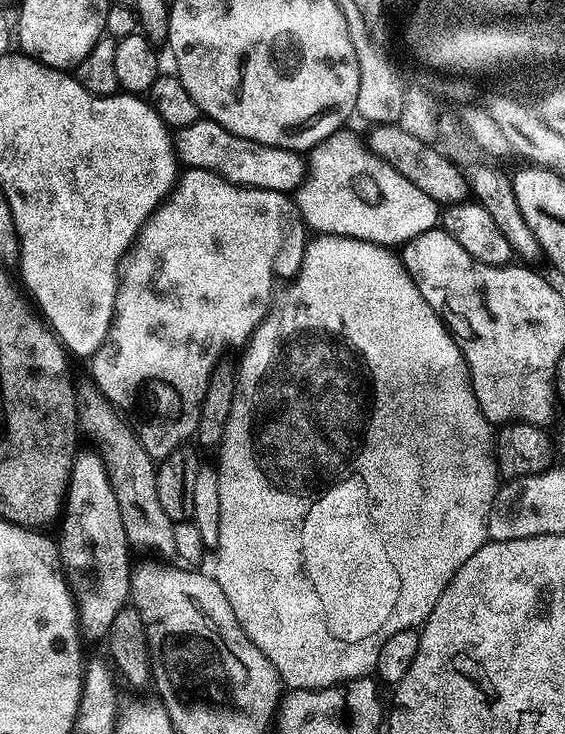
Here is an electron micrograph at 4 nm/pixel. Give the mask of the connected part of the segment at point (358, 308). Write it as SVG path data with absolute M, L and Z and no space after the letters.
M316 234L305 243L302 266L300 271L295 273L294 279L291 281L293 284L289 286L284 301L281 304L279 301L269 311L263 322L254 330L252 339L243 349L242 355L244 357L240 360L240 368L235 369L234 402L230 406L230 418L226 421L226 434L218 449L220 461L215 461L214 464L218 478L218 498L222 505L222 522L218 526L218 546L214 549L216 581L218 586L222 586L222 594L226 594L226 602L230 602L230 606L234 610L242 630L250 638L250 642L254 642L254 646L258 646L258 650L262 650L262 654L266 654L266 658L270 658L270 662L280 674L281 681L292 690L298 688L334 688L346 680L358 680L362 676L375 673L378 654L382 654L382 646L386 643L386 638L398 634L398 630L419 629L423 625L424 619L430 614L430 610L434 610L434 602L438 602L438 598L442 598L442 590L446 590L446 586L450 586L450 582L456 571L462 566L462 562L466 562L466 558L470 558L470 554L474 554L474 550L481 548L488 538L488 515L491 512L492 502L498 489L498 473L492 454L493 425L489 424L487 418L482 414L482 410L478 406L478 398L474 398L474 390L468 377L468 367L464 361L464 356L460 353L460 348L456 345L456 340L449 332L447 324L430 306L430 302L426 302L426 298L422 298L416 281L410 278L399 259L393 255L391 257L388 252L389 249L383 244L371 244L365 240L355 240L345 236Z

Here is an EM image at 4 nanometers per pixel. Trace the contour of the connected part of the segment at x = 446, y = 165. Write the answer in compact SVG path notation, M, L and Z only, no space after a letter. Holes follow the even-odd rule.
M378 124L367 129L366 143L368 151L374 153L378 158L382 158L402 178L410 178L422 194L430 194L430 198L436 201L437 205L447 206L455 202L460 202L466 196L466 181L461 165L457 164L451 155L439 152L438 147L431 143L408 134L406 130L395 124ZM465 192L465 196L464 196Z

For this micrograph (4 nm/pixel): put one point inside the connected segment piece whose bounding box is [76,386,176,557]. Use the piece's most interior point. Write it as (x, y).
(132, 472)

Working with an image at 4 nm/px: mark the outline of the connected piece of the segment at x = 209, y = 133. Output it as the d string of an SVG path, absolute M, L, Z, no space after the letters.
M207 118L195 120L190 126L179 129L174 140L181 165L216 172L235 184L247 188L261 188L275 192L295 193L306 177L306 160L301 153L278 146L266 146L250 138L230 134L226 126Z

